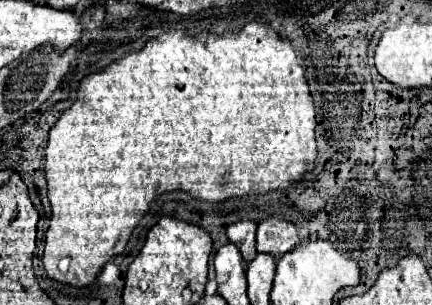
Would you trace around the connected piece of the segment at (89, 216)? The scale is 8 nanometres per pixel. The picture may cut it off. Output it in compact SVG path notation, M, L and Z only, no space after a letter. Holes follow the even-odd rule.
M252 20L244 24L238 32L224 32L216 34L210 30L202 30L196 34L180 34L170 36L170 32L164 32L158 38L152 38L146 42L142 50L128 52L120 60L112 62L100 72L92 72L80 80L76 102L58 118L58 122L50 128L50 138L46 146L46 180L48 180L48 200L52 204L52 220L50 228L46 232L46 248L44 248L44 268L50 278L72 284L76 288L88 286L96 280L98 272L104 268L104 264L124 252L126 242L134 230L134 226L140 222L142 214L148 210L148 204L156 200L164 190L186 190L194 198L206 200L206 202L220 202L232 196L246 196L246 194L264 194L268 190L282 190L290 188L296 180L302 178L304 172L314 170L316 162L316 108L304 78L304 68L298 62L296 50L292 48L290 40L278 34L270 24ZM68 260L66 272L62 270L60 262Z

